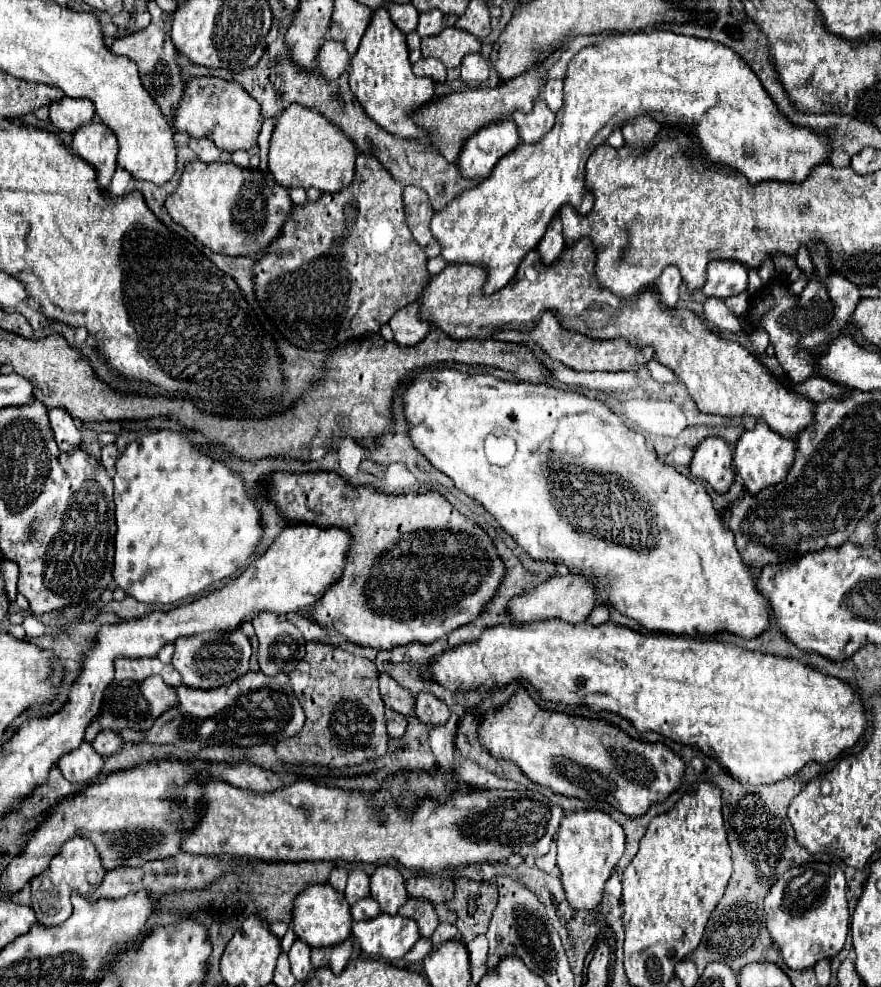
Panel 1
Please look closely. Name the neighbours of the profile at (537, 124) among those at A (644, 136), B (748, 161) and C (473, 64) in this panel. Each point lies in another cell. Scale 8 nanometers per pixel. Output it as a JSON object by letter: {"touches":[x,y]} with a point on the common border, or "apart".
{"A":"apart","B":{"touches":[543,135]},"C":"apart"}

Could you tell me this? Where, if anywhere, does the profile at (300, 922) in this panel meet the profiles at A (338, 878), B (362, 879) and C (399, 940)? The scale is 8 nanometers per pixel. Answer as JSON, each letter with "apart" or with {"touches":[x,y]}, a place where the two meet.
{"A":{"touches":[334,888]},"B":{"touches":[345,899]},"C":{"touches":[351,928]}}

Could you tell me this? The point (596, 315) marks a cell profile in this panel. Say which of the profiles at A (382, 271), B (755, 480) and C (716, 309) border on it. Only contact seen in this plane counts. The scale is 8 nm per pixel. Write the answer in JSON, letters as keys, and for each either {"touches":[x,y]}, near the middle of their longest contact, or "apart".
{"A":{"touches":[422,288]},"B":{"touches":[775,431]},"C":{"touches":[710,325]}}

